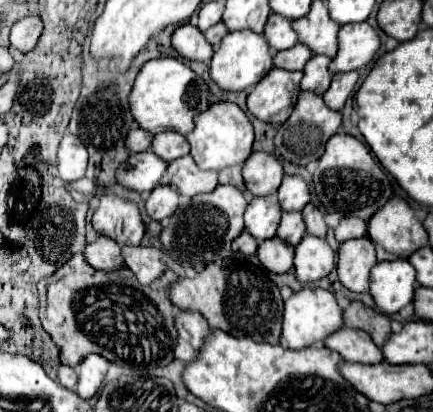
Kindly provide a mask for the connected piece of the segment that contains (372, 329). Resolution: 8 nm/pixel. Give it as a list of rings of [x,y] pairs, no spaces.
[[[352,301],[350,307],[344,311],[344,323],[346,323],[346,327],[366,331],[378,347],[382,347],[384,341],[392,333],[390,317],[386,317],[380,311],[374,311],[370,307],[362,305],[360,301]]]

